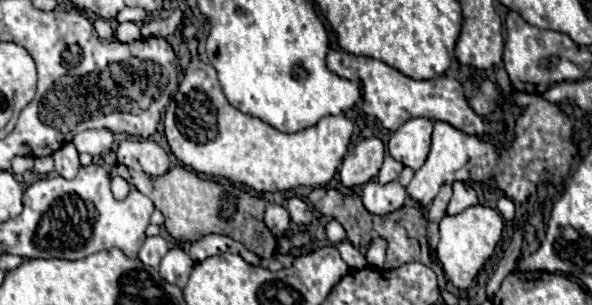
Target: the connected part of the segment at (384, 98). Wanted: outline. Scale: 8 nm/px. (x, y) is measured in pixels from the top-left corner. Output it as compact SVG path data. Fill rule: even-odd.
M330 50L326 56L326 66L330 68L330 72L334 72L346 80L356 80L364 86L362 110L368 116L376 116L382 122L382 126L388 130L396 130L398 126L402 126L406 120L410 120L414 116L422 116L428 120L442 120L466 134L478 134L478 136L482 136L484 132L502 128L496 122L494 124L482 122L482 118L470 108L470 104L464 96L462 84L450 76L438 76L432 80L412 80L412 78L404 76L402 72L398 72L396 68L384 64L382 60L354 56L354 54L346 54L342 50Z

